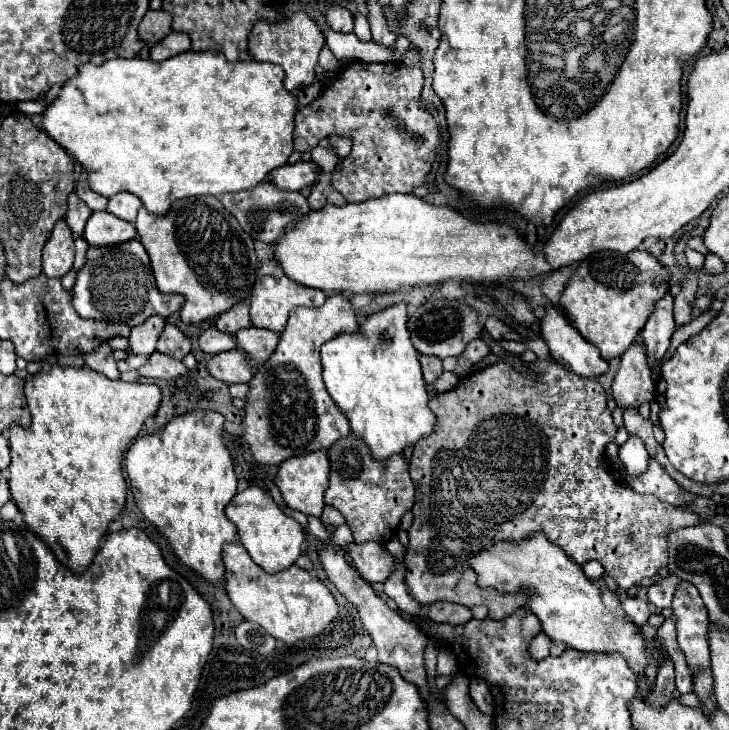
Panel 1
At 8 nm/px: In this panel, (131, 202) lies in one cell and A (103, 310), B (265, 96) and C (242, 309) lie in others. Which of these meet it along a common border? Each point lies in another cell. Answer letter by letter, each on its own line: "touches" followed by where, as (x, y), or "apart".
A: apart
B: touches (128, 191)
C: apart

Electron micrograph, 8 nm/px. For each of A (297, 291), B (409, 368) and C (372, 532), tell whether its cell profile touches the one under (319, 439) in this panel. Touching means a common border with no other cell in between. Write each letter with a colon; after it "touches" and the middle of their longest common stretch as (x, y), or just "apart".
A: touches (302, 306)
B: touches (323, 379)
C: touches (338, 440)

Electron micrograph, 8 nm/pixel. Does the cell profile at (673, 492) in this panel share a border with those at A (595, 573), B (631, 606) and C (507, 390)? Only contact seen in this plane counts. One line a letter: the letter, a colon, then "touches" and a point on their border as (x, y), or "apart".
A: apart
B: apart
C: touches (651, 494)

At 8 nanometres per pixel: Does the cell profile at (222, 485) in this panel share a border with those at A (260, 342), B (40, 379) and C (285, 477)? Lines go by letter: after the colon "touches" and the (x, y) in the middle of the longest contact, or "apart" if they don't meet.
A: apart
B: touches (129, 447)
C: apart

